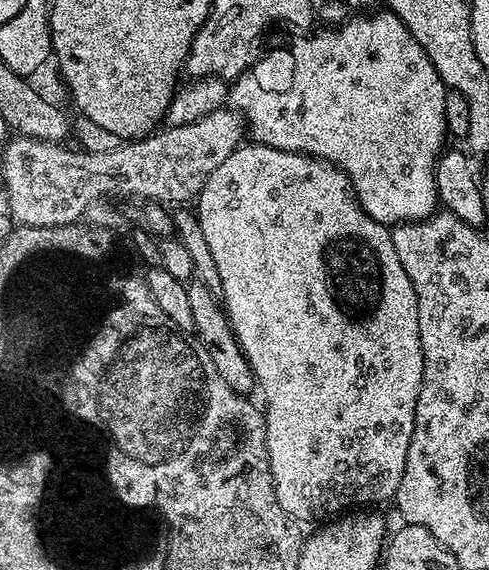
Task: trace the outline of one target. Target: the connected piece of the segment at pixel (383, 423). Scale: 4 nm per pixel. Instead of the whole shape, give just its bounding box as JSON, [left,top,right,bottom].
[194,144,424,524]

